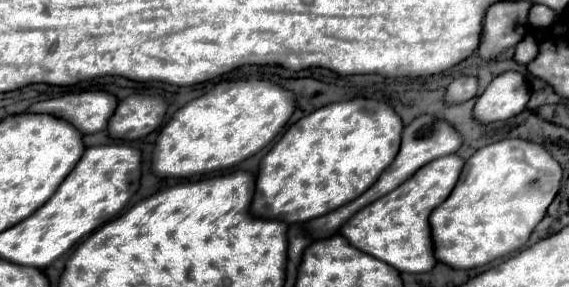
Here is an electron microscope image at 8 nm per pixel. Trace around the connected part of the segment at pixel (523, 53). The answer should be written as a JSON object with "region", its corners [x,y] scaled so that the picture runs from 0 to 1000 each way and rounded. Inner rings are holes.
{"region":[[[926,122],[926,129],[905,164],[902,206],[905,206],[909,220],[916,220],[916,226],[926,226],[930,213],[937,213],[940,192],[944,192],[944,143],[940,143],[933,122]]]}

